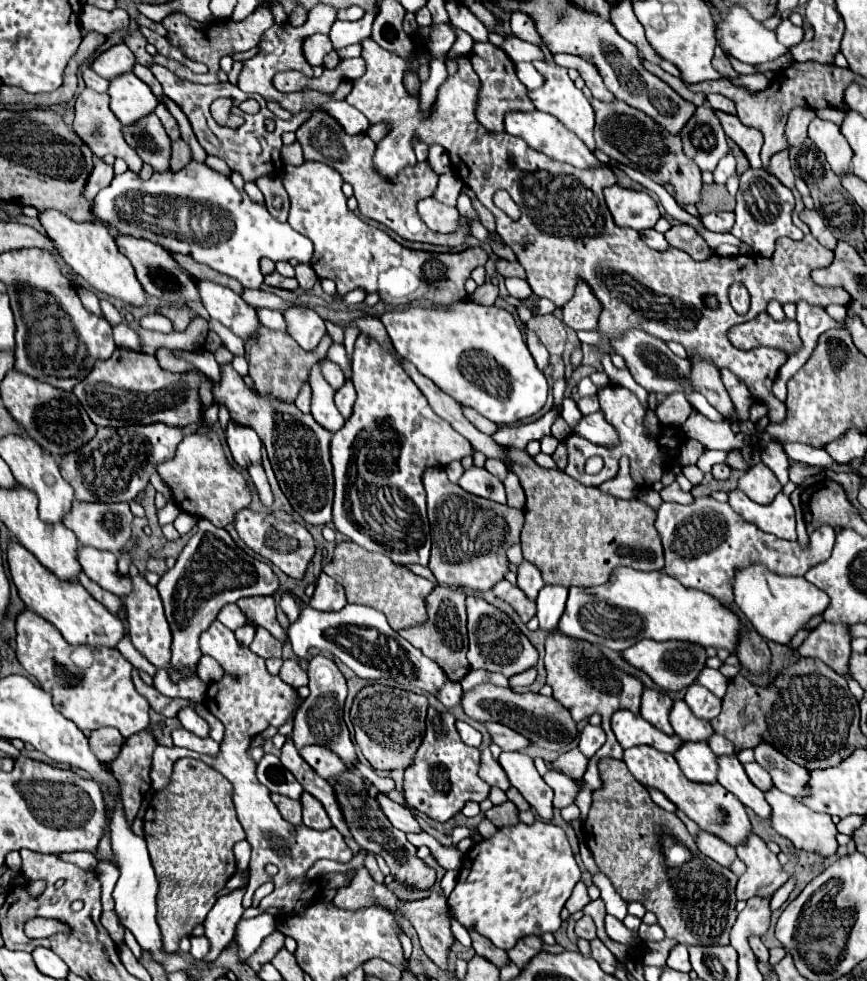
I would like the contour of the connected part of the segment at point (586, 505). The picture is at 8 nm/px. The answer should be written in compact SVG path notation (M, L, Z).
M505 449L505 459L509 461L509 471L513 471L525 491L525 525L521 531L523 557L531 561L549 585L577 585L593 587L609 579L611 571L619 565L627 565L639 571L661 571L665 565L661 537L655 529L657 511L639 499L619 499L609 493L601 493L597 487L585 487L573 481L565 471L539 467L527 451Z

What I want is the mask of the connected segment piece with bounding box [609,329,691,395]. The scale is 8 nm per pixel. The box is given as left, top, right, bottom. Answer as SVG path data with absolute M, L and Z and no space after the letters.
M629 329L621 335L621 339L611 339L611 349L621 355L625 359L625 365L629 369L629 373L633 375L633 379L647 389L649 393L663 393L663 395L671 395L673 391L685 391L689 393L689 389L685 387L685 379L689 377L691 371L691 363L689 359L681 359L677 357L665 341L641 331L641 329Z

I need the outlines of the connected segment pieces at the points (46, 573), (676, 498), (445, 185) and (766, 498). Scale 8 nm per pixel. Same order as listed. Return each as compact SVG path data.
M9 541L7 547L7 565L11 579L17 587L19 597L23 599L25 607L41 615L45 621L55 625L63 639L69 641L69 645L105 645L115 647L119 639L123 637L123 623L117 615L109 613L99 601L95 601L79 581L61 581L57 575L53 575L47 567L43 567L33 553L29 553L21 543Z
M671 483L667 489L663 489L661 499L663 499L663 501L671 501L671 503L691 503L691 501L693 501L691 493L683 493L677 483Z
M453 171L443 173L439 177L439 187L435 191L435 199L445 203L445 205L449 205L449 207L455 207L461 189L463 189L463 181Z
M757 463L751 465L747 473L743 473L743 477L739 479L739 489L749 495L755 503L769 505L773 497L783 489L783 485L777 481L777 477L767 465Z

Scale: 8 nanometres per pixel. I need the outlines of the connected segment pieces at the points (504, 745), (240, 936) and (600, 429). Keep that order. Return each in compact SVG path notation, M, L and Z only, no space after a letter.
M485 723L493 743L497 743L503 751L523 751L531 745L529 739L525 739L523 735L519 735L517 731L501 725L501 723Z
M263 913L253 919L241 919L235 931L239 961L245 961L261 945L261 941L273 931L275 931L275 917L269 913Z
M591 413L579 419L579 423L573 427L573 433L579 437L585 437L587 441L595 445L615 445L617 443L617 431L603 419L603 413Z

